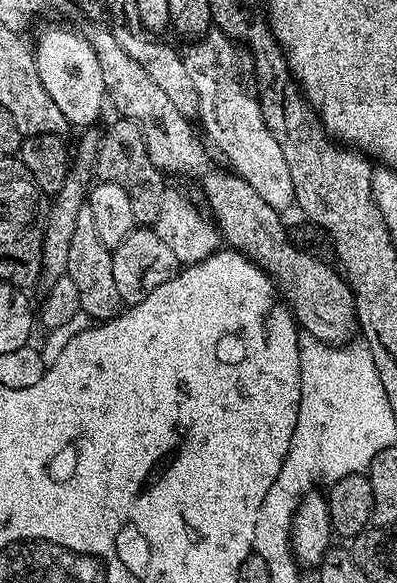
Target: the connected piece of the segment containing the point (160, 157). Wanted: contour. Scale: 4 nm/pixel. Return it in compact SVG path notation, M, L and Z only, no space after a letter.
M100 23L89 24L87 28L90 47L94 47L94 55L98 55L98 68L102 71L107 104L111 108L113 105L123 120L134 123L134 127L142 131L142 143L146 143L146 155L150 155L150 163L154 163L154 167L158 167L165 175L181 173L184 177L200 177L208 209L212 212L211 220L223 244L237 253L243 253L272 280L276 292L296 318L297 326L307 336L327 345L349 344L358 326L356 304L348 282L335 268L332 270L314 254L299 249L288 238L280 222L281 210L270 207L270 203L261 199L258 191L254 191L246 179L237 177L227 168L208 169L205 142L196 139L189 118L183 117L178 107L174 107L170 98L153 83L150 75L146 75L144 68L135 59L130 59L130 55L126 55L126 50L115 41L111 29Z

